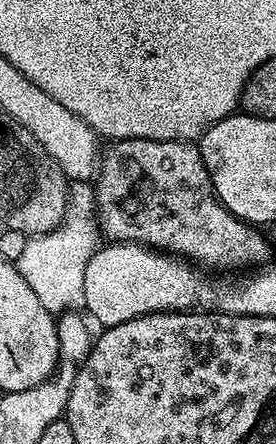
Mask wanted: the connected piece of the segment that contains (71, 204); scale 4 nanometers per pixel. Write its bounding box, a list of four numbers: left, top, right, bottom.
[16,180,102,314]

